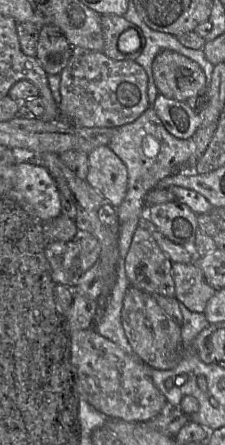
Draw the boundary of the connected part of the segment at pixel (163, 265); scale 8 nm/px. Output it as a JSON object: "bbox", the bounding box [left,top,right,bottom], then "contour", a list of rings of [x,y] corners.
{"bbox":[124,228,175,296],"contour":[[[136,228],[124,263],[127,279],[132,286],[148,294],[175,296],[171,274],[173,262],[145,228]]]}

